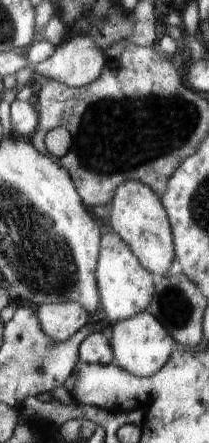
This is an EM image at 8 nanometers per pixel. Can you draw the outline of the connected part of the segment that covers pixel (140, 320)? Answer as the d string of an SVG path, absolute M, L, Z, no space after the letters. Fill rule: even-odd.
M141 311L112 326L110 343L113 349L114 363L139 378L153 376L155 372L165 366L165 362L174 352L173 337L152 313L146 311Z

